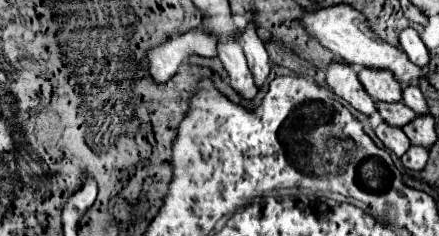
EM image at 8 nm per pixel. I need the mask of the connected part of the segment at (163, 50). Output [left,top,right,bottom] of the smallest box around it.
[150,30,216,82]

